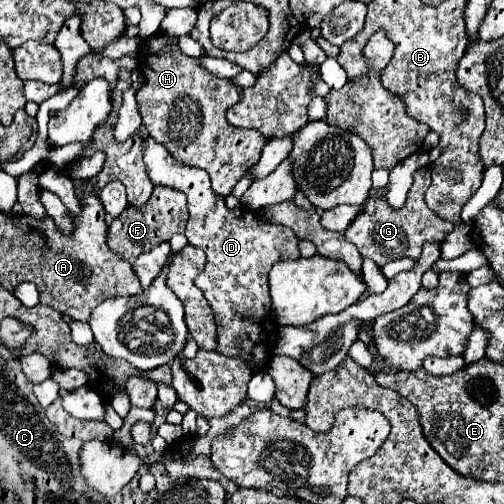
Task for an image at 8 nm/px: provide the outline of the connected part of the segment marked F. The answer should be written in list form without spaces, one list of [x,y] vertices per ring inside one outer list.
[[[154,186],[154,192],[150,196],[150,200],[140,206],[128,206],[108,228],[108,246],[122,256],[124,260],[134,260],[136,256],[140,256],[142,252],[148,252],[152,248],[156,248],[162,242],[168,242],[172,238],[172,234],[184,234],[188,222],[188,208],[186,208],[186,198],[182,192],[178,190],[170,190],[166,186]]]

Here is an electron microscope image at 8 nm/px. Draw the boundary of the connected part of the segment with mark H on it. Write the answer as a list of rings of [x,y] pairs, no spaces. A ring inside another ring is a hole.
[[[158,32],[158,34],[150,36],[148,40],[142,40],[142,54],[138,48],[138,66],[142,66],[140,72],[144,76],[144,84],[142,84],[142,90],[136,92],[136,100],[140,104],[142,124],[144,124],[146,132],[156,142],[164,144],[166,150],[176,160],[180,160],[188,166],[206,170],[212,180],[212,190],[220,196],[228,196],[232,192],[234,184],[244,176],[244,172],[250,170],[260,160],[262,148],[266,144],[266,138],[258,130],[234,128],[226,120],[226,110],[240,100],[242,88],[236,86],[230,78],[214,76],[212,72],[202,68],[198,64],[198,60],[182,54],[182,50],[178,48],[178,36],[168,36],[164,32]]]

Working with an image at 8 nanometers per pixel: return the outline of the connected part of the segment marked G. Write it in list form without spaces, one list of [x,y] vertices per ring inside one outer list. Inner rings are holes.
[[[422,168],[414,174],[414,184],[408,192],[408,200],[404,208],[392,210],[390,206],[386,206],[384,198],[366,200],[366,210],[358,214],[358,218],[344,232],[346,240],[356,244],[362,258],[372,258],[378,266],[384,266],[396,258],[418,260],[422,254],[422,246],[426,242],[442,242],[442,238],[446,238],[446,234],[454,228],[452,222],[438,218],[438,214],[434,214],[426,206],[424,192],[428,190],[428,186],[430,186],[430,168]]]

